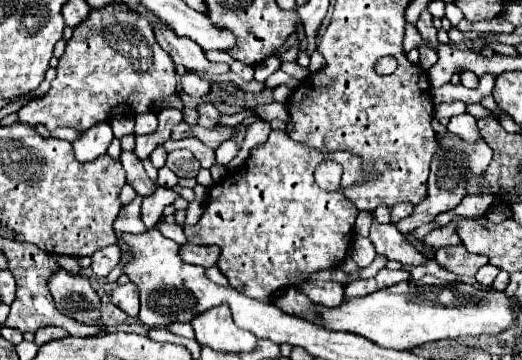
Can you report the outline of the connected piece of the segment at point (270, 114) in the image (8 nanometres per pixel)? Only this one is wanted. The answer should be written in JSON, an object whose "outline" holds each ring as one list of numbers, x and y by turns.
{"outline":[[270,103,270,105,256,105,256,111,258,111,258,117,260,119,266,119,266,121,272,121,272,119,282,119,282,121,288,121,288,111,282,103]]}

